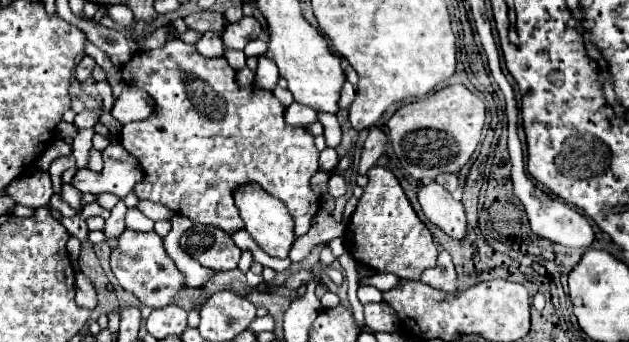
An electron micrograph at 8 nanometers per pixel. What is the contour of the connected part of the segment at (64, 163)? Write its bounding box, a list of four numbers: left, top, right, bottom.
[49,155,75,193]

